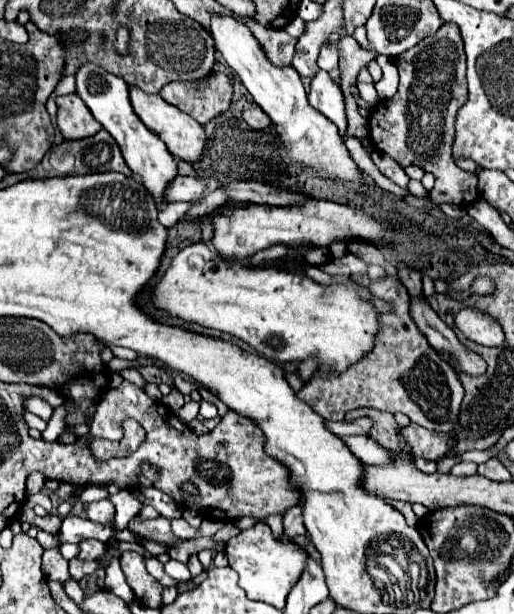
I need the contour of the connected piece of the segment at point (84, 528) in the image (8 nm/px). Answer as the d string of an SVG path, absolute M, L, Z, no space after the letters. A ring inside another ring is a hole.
M68 515L64 521L62 521L62 529L58 533L58 539L62 543L80 543L84 539L100 539L102 543L106 543L108 537L112 537L112 529L106 527L106 525L100 525L100 523L92 523L88 519L82 519L82 517L76 517L76 515Z

